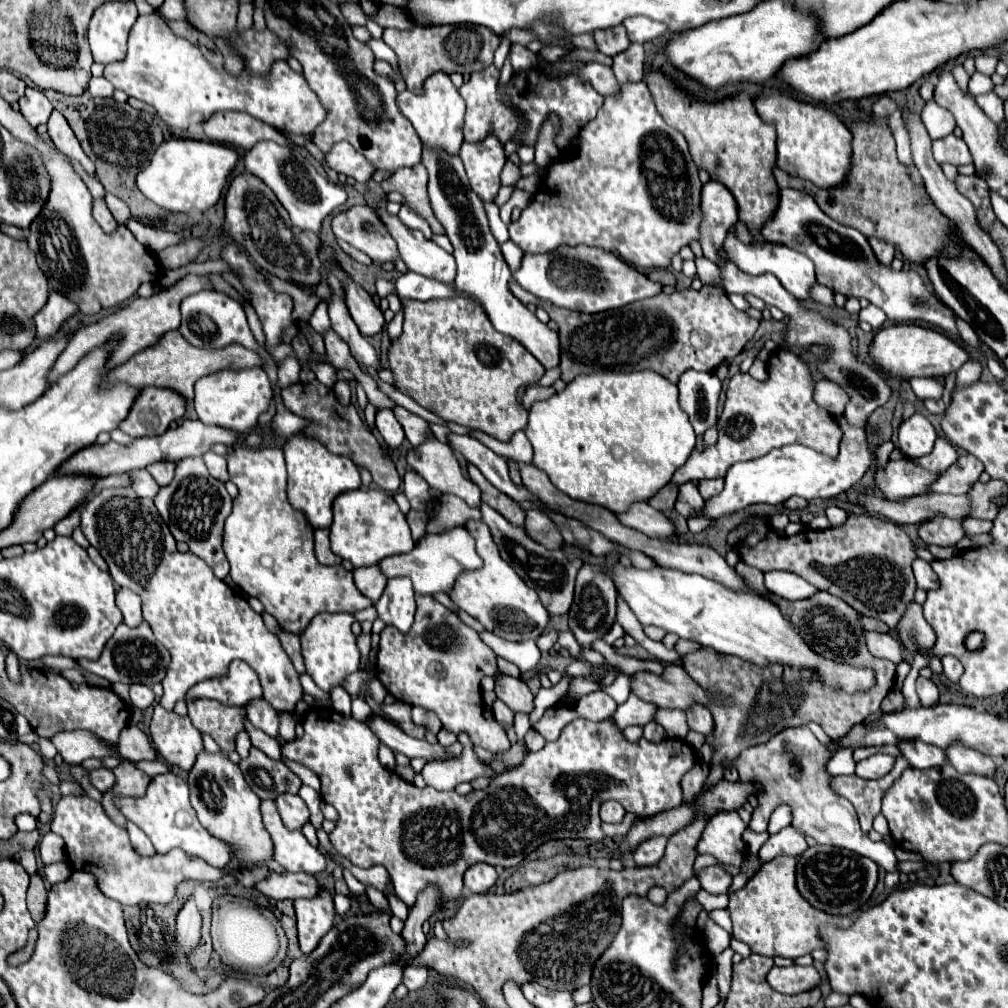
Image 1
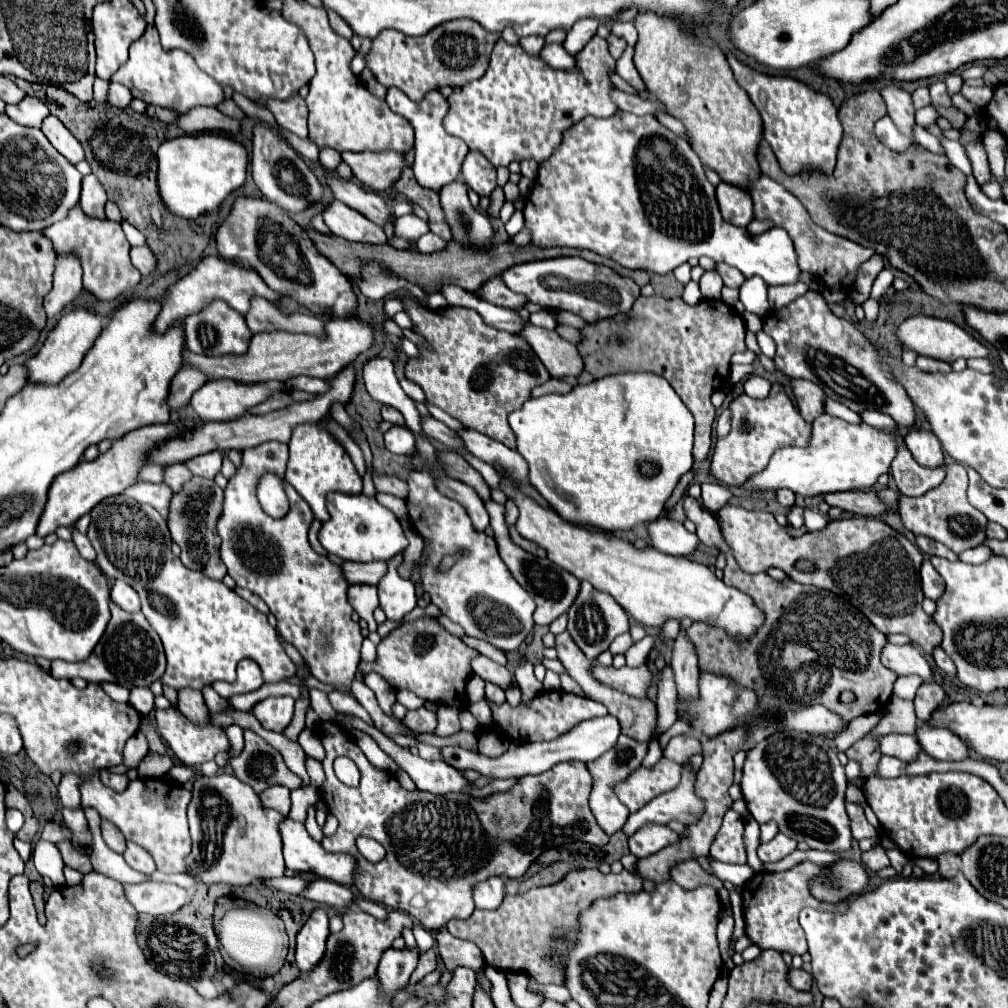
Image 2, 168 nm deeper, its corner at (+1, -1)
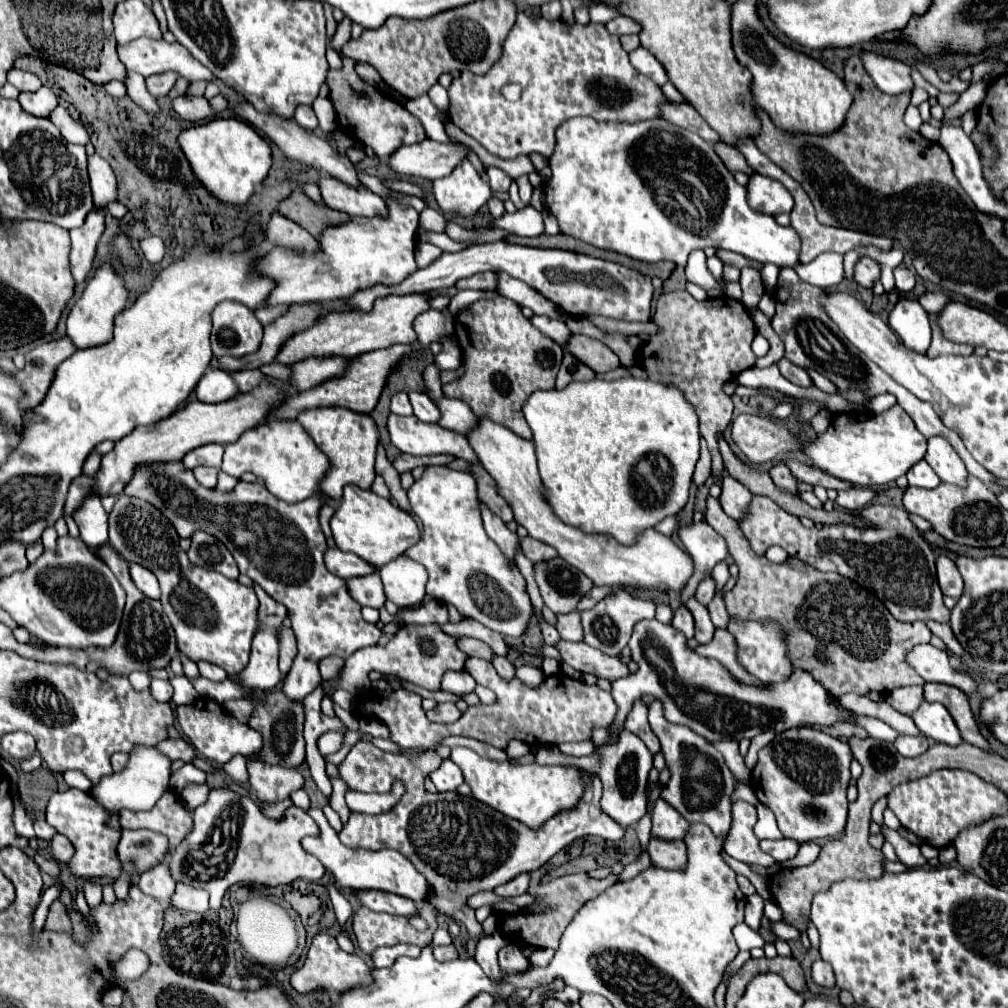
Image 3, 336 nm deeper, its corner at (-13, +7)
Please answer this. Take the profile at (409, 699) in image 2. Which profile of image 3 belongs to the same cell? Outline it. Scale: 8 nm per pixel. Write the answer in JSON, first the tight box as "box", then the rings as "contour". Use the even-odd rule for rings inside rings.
{"box":[442,669,476,695],"contour":[[[460,669],[460,671],[448,671],[442,679],[442,691],[450,691],[454,695],[462,695],[462,693],[472,693],[476,687],[474,677]]]}

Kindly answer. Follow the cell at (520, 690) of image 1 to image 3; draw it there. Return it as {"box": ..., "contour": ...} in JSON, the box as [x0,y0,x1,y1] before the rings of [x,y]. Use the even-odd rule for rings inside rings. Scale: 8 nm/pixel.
{"box":[456,637,494,661],"contour":[[[456,637],[456,645],[458,645],[458,649],[462,649],[470,657],[482,657],[488,661],[490,661],[490,657],[494,657],[494,653],[488,645],[484,645],[478,639],[472,639],[472,637]]]}

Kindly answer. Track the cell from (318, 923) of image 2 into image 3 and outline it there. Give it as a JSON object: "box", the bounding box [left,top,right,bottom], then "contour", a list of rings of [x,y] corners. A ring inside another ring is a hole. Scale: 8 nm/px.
{"box":[290,933,372,995],"contour":[[[318,933],[312,939],[312,945],[308,949],[308,957],[304,961],[304,967],[300,971],[292,973],[290,983],[298,993],[312,993],[312,991],[328,991],[328,989],[332,989],[338,995],[342,995],[346,991],[358,987],[358,985],[370,985],[372,983],[372,967],[368,967],[366,961],[360,955],[344,953],[338,947],[336,939],[330,937],[328,933]]]}

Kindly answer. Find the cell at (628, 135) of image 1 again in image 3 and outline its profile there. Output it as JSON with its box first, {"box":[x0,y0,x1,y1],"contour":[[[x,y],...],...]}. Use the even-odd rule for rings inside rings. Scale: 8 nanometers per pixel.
{"box":[544,117,800,267],"contour":[[[576,117],[576,119],[564,121],[556,129],[556,149],[554,149],[554,155],[548,159],[548,165],[552,169],[552,175],[547,180],[544,189],[545,205],[548,211],[558,219],[560,231],[564,235],[578,237],[584,243],[590,243],[590,245],[600,247],[600,249],[610,249],[610,251],[616,251],[616,253],[624,253],[624,255],[634,257],[638,261],[646,261],[646,263],[674,261],[680,267],[686,265],[690,251],[706,249],[706,247],[734,251],[734,253],[740,253],[740,255],[744,255],[748,259],[754,259],[754,261],[760,261],[760,263],[774,263],[778,267],[794,267],[794,265],[798,265],[798,253],[800,253],[800,237],[798,237],[798,233],[794,233],[792,227],[780,227],[774,221],[772,215],[764,215],[764,213],[758,213],[758,211],[750,209],[748,199],[746,199],[746,187],[736,183],[734,175],[726,169],[726,165],[716,155],[712,145],[706,145],[706,141],[702,141],[702,137],[698,137],[696,133],[690,133],[686,129],[678,129],[676,125],[670,125],[664,119],[640,121],[640,123],[618,123],[618,121],[598,123],[598,121],[588,119],[588,117]]]}

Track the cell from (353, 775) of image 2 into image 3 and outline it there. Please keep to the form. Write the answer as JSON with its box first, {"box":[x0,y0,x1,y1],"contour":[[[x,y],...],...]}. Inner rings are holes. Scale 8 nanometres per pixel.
{"box":[334,704,359,731],"contour":[[[334,704],[334,710],[336,716],[344,722],[349,730],[356,731],[359,729],[359,719],[352,712],[346,711],[336,704]]]}

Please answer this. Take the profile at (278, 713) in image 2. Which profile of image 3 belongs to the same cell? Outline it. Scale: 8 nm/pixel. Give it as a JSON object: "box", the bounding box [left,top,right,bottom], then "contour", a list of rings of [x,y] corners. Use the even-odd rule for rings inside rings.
{"box":[122,461,382,701],"contour":[[[154,461],[154,463],[136,465],[134,475],[124,485],[122,493],[128,497],[144,499],[144,501],[152,503],[156,509],[160,509],[162,515],[166,515],[166,519],[174,525],[174,529],[180,537],[192,537],[194,531],[206,531],[206,533],[218,537],[218,541],[222,541],[230,549],[234,561],[238,563],[240,573],[248,575],[252,581],[256,581],[272,599],[286,605],[288,617],[292,621],[292,629],[294,629],[294,635],[298,641],[298,655],[282,685],[282,691],[286,693],[286,697],[302,701],[308,693],[312,693],[320,685],[318,663],[322,659],[326,659],[330,655],[346,659],[354,651],[378,643],[382,631],[376,625],[366,623],[362,619],[360,605],[354,599],[350,599],[350,593],[346,593],[344,579],[334,577],[324,565],[324,551],[328,545],[326,545],[326,537],[320,531],[320,523],[318,523],[318,511],[322,507],[322,501],[318,497],[310,497],[300,503],[284,503],[284,501],[276,499],[270,491],[266,491],[262,485],[258,485],[258,483],[252,485],[252,483],[244,483],[244,481],[240,481],[228,493],[222,493],[216,489],[206,489],[196,481],[194,473],[190,469],[186,469],[182,461],[166,461],[166,463]]]}

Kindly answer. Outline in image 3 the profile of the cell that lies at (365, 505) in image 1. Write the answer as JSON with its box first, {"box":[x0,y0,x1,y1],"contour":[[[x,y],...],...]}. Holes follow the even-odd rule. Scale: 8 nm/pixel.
{"box":[330,485,420,569],"contour":[[[346,485],[344,495],[330,519],[330,527],[336,547],[340,551],[350,551],[358,555],[374,569],[380,569],[392,559],[404,555],[404,551],[412,547],[420,537],[418,523],[412,519],[412,515],[408,515],[388,499],[382,499],[376,493],[364,491],[356,485]]]}

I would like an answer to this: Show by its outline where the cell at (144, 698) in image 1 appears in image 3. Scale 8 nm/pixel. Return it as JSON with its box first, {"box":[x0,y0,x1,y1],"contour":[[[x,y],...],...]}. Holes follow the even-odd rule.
{"box":[150,679,172,703],"contour":[[[152,679],[150,691],[152,691],[154,699],[158,699],[158,701],[162,701],[162,703],[172,699],[172,685],[170,685],[170,681],[164,681],[164,679]]]}

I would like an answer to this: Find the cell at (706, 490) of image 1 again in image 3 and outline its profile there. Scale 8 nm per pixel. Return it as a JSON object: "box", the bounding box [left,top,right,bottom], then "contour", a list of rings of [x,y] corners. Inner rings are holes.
{"box":[720,475,752,521],"contour":[[[726,475],[722,481],[722,495],[720,495],[720,505],[724,513],[736,521],[742,521],[746,517],[750,501],[752,501],[752,493],[734,477]]]}

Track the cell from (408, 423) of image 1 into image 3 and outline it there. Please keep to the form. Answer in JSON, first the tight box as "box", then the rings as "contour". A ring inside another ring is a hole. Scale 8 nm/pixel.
{"box":[390,393,412,415],"contour":[[[396,393],[392,397],[392,403],[390,403],[390,411],[396,413],[396,415],[412,415],[412,409],[408,405],[408,395],[406,393]]]}

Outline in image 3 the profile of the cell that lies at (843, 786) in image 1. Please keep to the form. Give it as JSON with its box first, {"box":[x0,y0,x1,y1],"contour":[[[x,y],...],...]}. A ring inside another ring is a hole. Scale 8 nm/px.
{"box":[884,827,926,867],"contour":[[[886,827],[886,829],[884,829],[884,835],[886,835],[886,839],[894,845],[894,851],[896,851],[898,861],[906,863],[908,867],[922,867],[922,865],[926,865],[926,859],[922,857],[920,847],[916,847],[916,845],[912,845],[910,841],[906,841],[904,837],[900,837],[898,831],[892,831],[892,829]]]}

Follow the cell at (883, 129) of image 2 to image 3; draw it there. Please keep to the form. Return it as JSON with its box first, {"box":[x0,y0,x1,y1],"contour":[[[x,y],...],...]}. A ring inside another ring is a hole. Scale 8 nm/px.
{"box":[904,105,922,131],"contour":[[[908,105],[906,113],[904,113],[904,123],[906,123],[906,127],[910,127],[912,131],[918,131],[918,129],[920,129],[922,117],[920,117],[920,113],[918,113],[918,107]]]}

